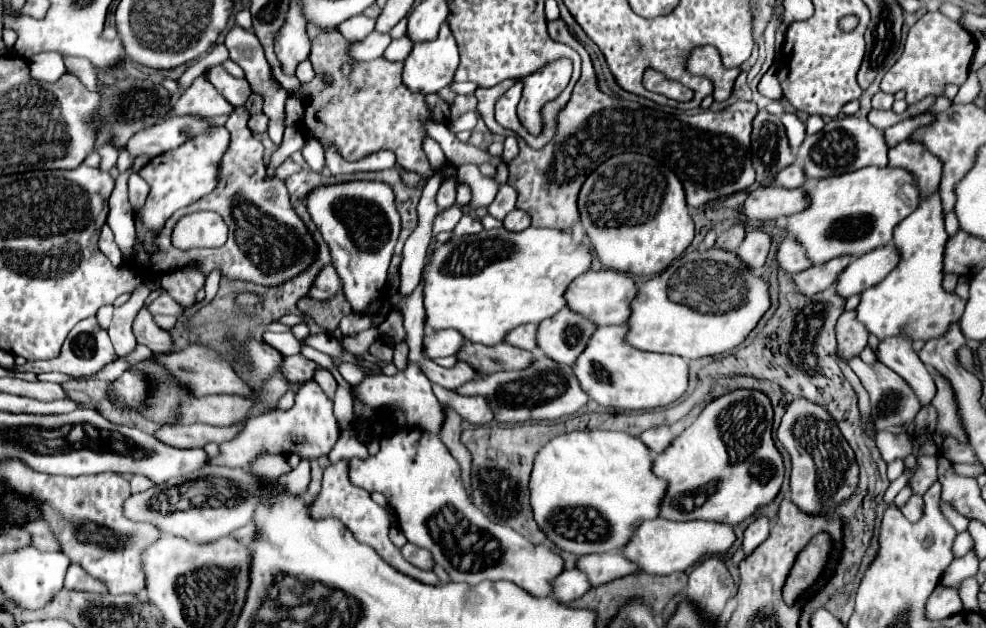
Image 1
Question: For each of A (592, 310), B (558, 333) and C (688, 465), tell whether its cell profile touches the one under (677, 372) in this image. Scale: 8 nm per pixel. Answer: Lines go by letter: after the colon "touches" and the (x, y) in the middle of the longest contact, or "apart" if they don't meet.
A: touches (611, 324)
B: touches (586, 347)
C: apart

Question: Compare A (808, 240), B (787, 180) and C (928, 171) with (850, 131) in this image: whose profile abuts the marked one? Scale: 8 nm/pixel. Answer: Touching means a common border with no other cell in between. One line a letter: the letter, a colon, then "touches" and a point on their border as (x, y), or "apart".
A: touches (850, 171)
B: touches (802, 170)
C: touches (887, 156)

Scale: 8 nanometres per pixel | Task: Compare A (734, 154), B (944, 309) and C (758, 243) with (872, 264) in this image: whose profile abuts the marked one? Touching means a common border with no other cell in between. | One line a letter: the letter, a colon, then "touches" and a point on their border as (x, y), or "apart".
A: apart
B: touches (889, 272)
C: apart

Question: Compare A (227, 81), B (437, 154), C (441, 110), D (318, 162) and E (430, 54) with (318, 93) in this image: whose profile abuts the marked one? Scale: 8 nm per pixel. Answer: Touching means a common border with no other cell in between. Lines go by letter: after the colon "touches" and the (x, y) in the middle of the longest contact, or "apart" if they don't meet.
A: apart
B: touches (426, 155)
C: touches (429, 107)
D: touches (317, 141)
E: touches (406, 85)

